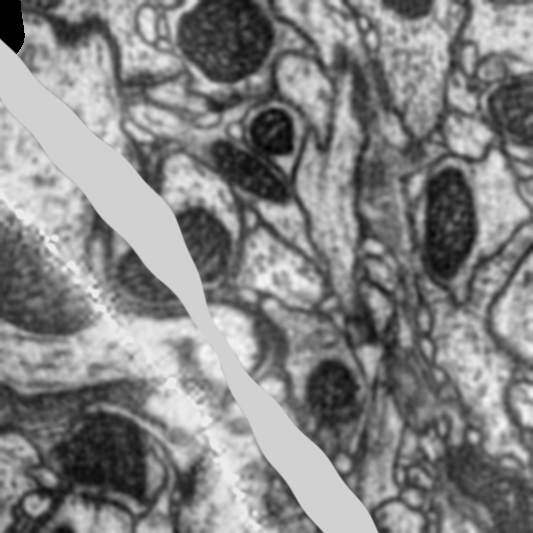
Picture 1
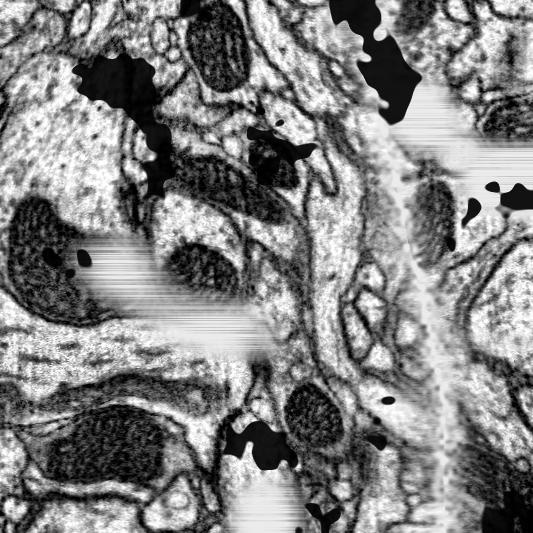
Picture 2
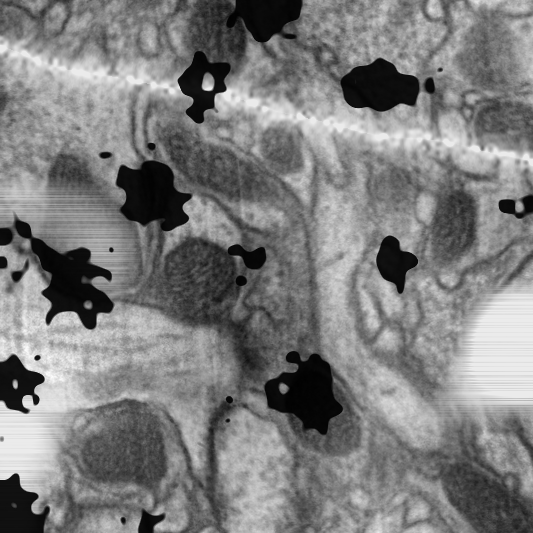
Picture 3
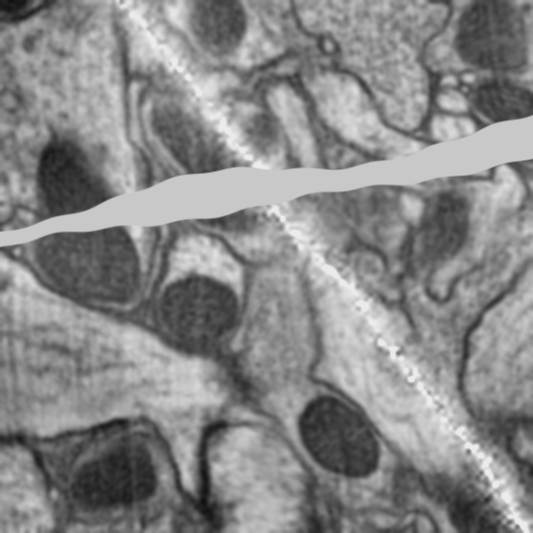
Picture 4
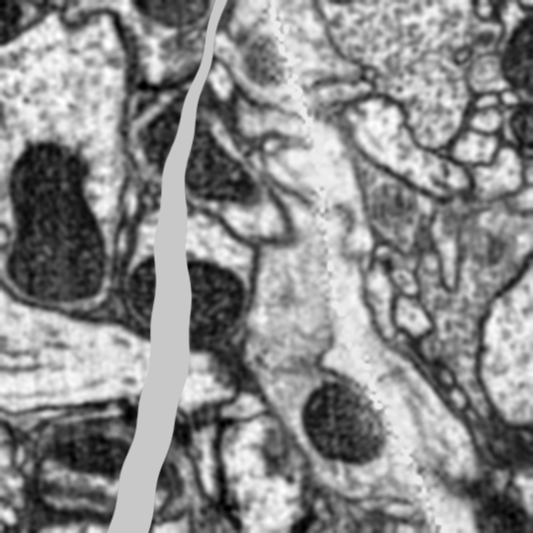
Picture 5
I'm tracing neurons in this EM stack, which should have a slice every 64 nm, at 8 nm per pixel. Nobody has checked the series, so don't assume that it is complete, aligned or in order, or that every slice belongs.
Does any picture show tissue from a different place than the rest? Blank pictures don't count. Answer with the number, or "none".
none

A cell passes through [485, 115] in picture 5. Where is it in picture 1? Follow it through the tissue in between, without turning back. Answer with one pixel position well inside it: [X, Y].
[462, 93]

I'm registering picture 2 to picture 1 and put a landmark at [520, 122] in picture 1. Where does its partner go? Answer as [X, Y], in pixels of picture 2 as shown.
[513, 138]

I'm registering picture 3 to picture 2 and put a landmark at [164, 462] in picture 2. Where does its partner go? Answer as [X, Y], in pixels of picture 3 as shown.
[165, 463]

